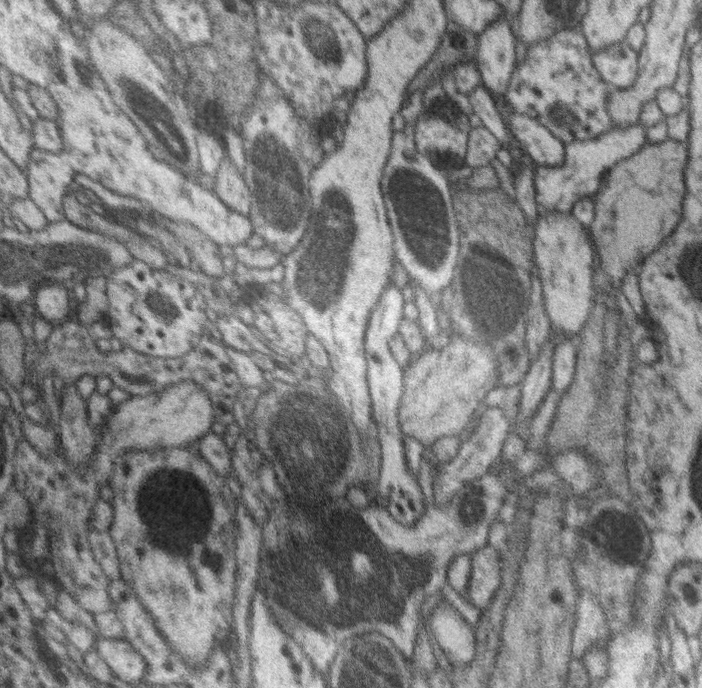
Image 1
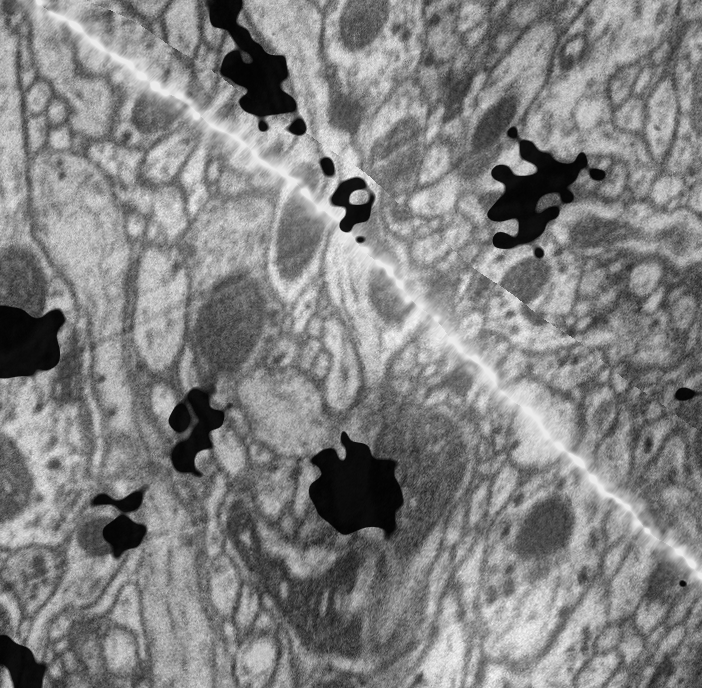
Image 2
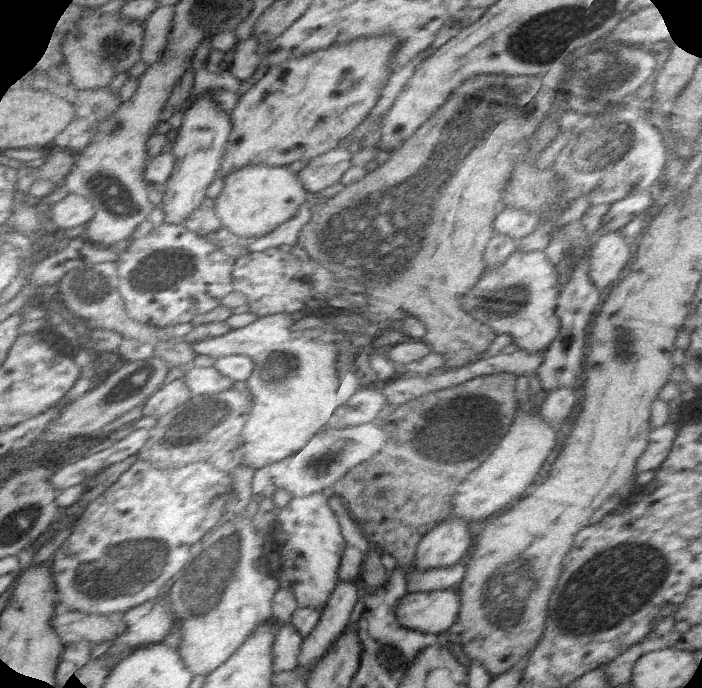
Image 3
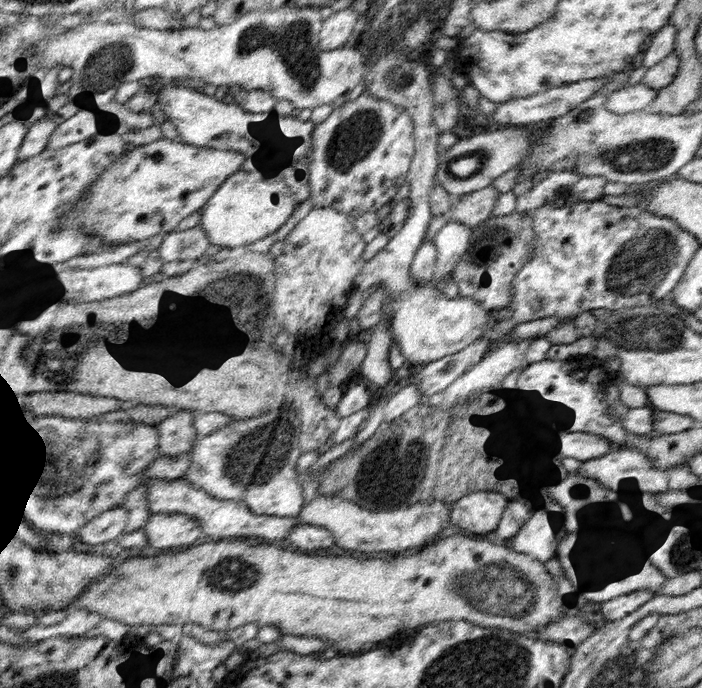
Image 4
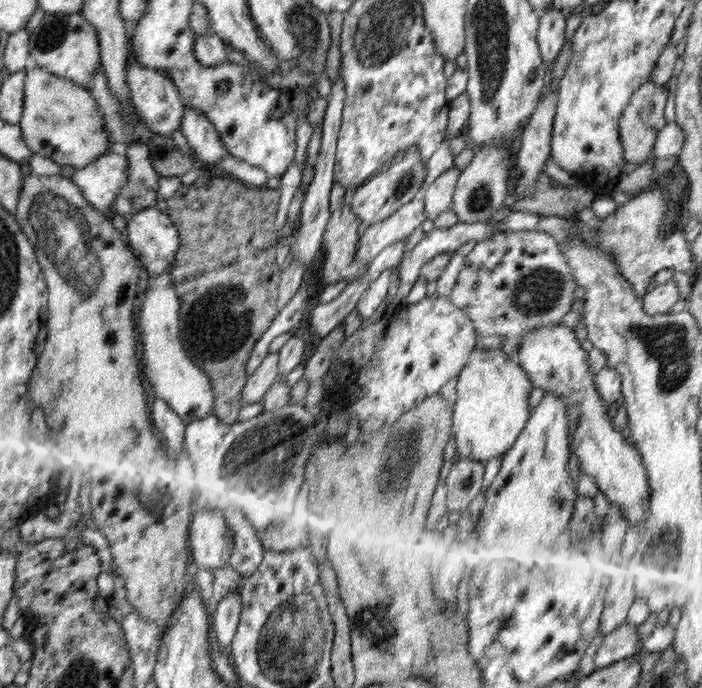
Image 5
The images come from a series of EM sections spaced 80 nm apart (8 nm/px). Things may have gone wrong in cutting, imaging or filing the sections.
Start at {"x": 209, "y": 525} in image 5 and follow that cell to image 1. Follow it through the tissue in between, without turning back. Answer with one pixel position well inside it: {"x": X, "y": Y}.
{"x": 485, "y": 581}

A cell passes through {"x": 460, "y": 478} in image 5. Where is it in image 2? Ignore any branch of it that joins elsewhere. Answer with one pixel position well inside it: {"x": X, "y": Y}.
{"x": 505, "y": 483}

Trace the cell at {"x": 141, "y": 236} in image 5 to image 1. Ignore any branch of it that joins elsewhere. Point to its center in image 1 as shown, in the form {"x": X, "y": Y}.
{"x": 557, "y": 187}

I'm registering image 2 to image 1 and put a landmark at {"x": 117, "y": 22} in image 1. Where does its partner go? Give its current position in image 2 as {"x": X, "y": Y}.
{"x": 542, "y": 0}

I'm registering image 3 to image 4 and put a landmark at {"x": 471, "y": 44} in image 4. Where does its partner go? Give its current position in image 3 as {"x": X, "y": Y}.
{"x": 33, "y": 339}

